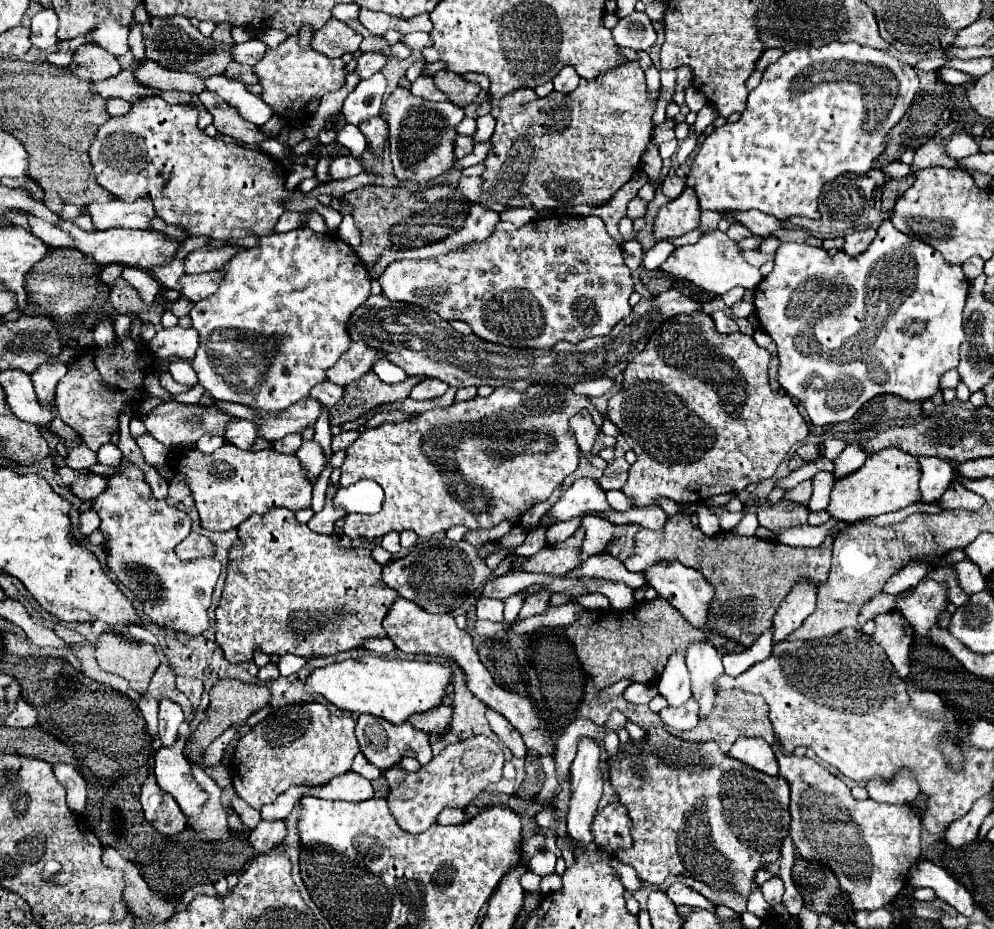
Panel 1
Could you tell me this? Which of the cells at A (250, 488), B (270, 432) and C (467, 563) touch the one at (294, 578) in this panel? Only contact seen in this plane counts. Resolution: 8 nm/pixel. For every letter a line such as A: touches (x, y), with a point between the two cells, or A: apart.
A: touches (265, 513)
B: apart
C: touches (388, 585)

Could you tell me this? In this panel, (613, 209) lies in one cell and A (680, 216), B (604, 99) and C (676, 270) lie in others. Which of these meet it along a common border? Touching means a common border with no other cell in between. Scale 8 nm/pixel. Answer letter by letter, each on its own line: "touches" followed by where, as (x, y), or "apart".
A: apart
B: touches (607, 200)
C: apart

